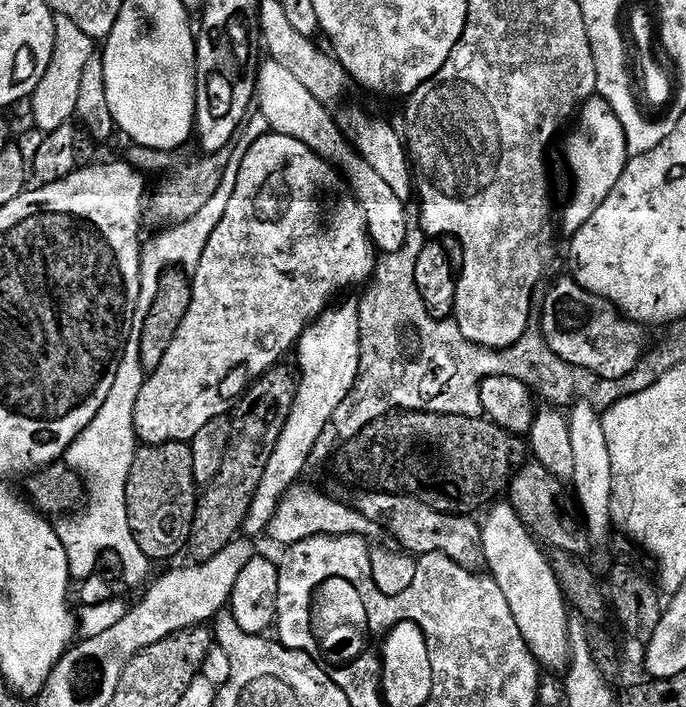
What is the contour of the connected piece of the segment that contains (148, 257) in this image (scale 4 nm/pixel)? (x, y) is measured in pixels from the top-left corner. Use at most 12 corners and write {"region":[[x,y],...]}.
{"region":[[226,167],[214,198],[140,254],[143,320],[167,268],[195,270],[234,194]]}

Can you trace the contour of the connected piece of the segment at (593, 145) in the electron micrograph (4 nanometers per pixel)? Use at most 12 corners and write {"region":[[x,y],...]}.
{"region":[[601,96],[584,103],[564,144],[575,234],[630,159],[623,126]]}

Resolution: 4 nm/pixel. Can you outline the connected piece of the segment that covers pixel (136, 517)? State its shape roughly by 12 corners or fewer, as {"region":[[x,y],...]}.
{"region":[[191,443],[137,447],[130,530],[149,561],[187,549]]}

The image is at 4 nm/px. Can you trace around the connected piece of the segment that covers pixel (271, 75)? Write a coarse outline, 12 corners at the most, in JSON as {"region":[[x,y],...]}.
{"region":[[270,58],[255,103],[271,131],[343,169],[377,249],[409,239],[406,201]]}

